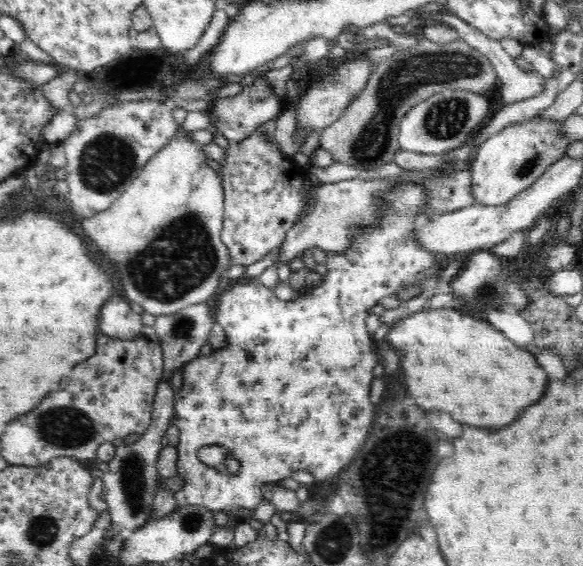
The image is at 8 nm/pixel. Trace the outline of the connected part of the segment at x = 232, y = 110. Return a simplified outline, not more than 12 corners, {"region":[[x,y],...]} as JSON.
{"region":[[266,79],[218,98],[207,111],[232,142],[282,112]]}

